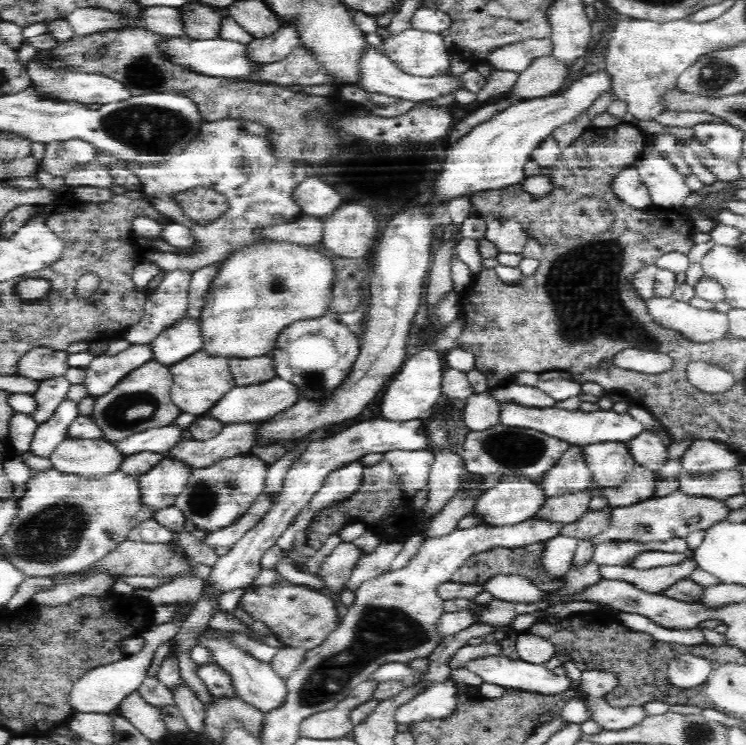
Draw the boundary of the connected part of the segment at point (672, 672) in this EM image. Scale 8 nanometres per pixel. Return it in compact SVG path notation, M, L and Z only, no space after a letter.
M680 654L668 664L666 683L679 691L699 688L712 670L711 662L706 658L694 654Z

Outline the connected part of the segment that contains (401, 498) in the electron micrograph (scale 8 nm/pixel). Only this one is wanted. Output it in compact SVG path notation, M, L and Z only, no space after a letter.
M383 459L373 466L365 466L364 484L360 490L346 502L324 510L318 514L306 530L308 545L317 551L331 536L337 535L347 524L362 523L367 530L380 540L404 541L409 536L420 534L417 512L410 508L410 499L406 495L405 478L394 466Z

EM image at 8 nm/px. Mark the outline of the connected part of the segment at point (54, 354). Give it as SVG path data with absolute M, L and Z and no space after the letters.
M36 346L24 352L16 362L16 374L43 381L66 372L67 352L55 351L48 346Z

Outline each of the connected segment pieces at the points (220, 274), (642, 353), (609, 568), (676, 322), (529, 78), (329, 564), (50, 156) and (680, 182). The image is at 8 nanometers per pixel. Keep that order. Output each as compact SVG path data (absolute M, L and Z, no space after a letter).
M258 236L246 245L234 246L218 263L210 282L208 302L199 320L203 348L224 356L269 353L288 324L328 312L333 299L334 276L334 262L314 245Z
M626 348L612 358L612 365L645 374L658 374L670 370L674 364L670 354L657 350Z
M694 557L686 558L678 563L645 570L637 570L628 565L602 564L599 566L599 578L632 582L648 594L665 595L674 584L680 580L690 579L692 572L700 568Z
M652 297L645 302L646 312L656 327L678 333L695 343L711 343L728 335L727 314L716 309L702 310L694 308L689 302L680 302L670 298Z
M553 55L537 58L526 70L518 73L511 96L525 101L557 95L568 78L568 67Z
M340 542L336 550L326 556L326 564L317 576L322 579L326 587L330 589L331 595L339 599L342 588L347 585L354 566L361 557L362 552L352 542Z
M83 138L51 140L46 144L42 166L50 176L64 176L73 168L83 167L96 160L99 150Z
M646 154L638 160L639 175L650 193L655 206L681 209L685 200L692 194L685 183L684 176L678 169L660 156L660 154Z

